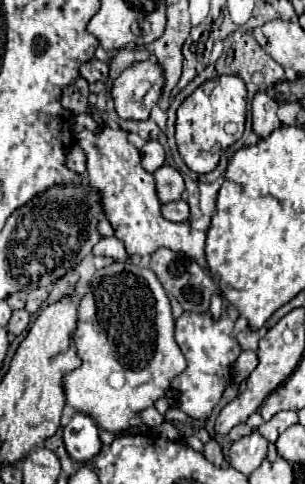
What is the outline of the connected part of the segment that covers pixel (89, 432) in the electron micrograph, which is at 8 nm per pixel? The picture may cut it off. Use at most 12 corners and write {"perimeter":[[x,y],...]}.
{"perimeter":[[74,412],[64,426],[72,460],[86,464],[100,452],[94,418]]}

